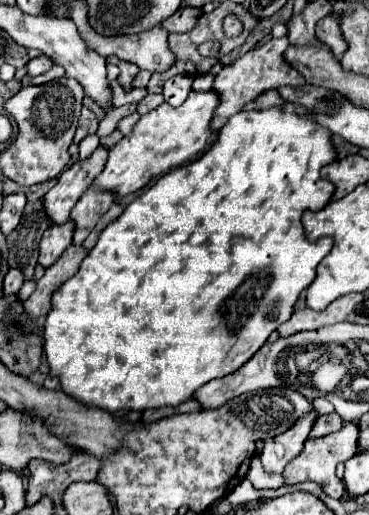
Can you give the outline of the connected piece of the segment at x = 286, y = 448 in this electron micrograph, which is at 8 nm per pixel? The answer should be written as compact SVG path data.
M312 410L308 416L298 420L290 430L264 442L264 450L260 452L260 462L266 472L284 472L286 464L302 452L316 416L318 414Z

